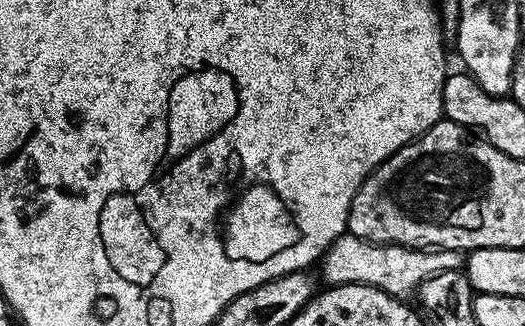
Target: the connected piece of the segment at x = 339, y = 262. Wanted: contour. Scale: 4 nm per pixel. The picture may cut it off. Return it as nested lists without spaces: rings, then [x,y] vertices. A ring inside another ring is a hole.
[[[343,233],[329,245],[320,259],[321,278],[326,287],[363,284],[374,286],[395,298],[412,295],[426,278],[440,270],[459,270],[466,265],[466,255],[459,250],[414,248],[411,246],[382,246],[363,240],[351,233]]]

